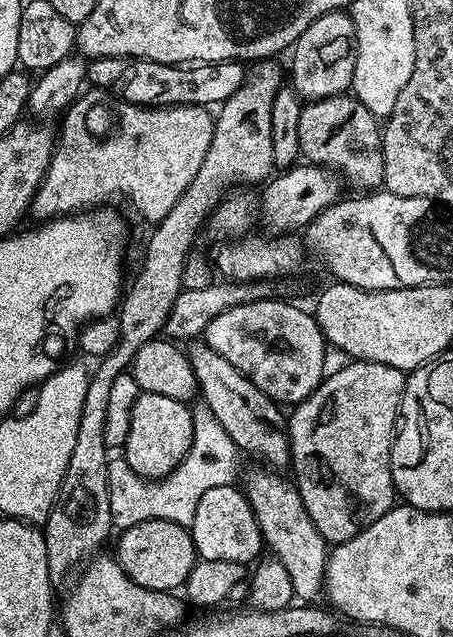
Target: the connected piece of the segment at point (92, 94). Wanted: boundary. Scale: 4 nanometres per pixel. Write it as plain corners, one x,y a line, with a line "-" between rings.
89,89
73,100
73,106
64,112
63,118
61,131
59,127
55,135
49,168
31,204
34,220
81,213
121,198
129,199
130,209
139,218
156,225
171,213
171,205
183,197
187,185
195,181
195,173
199,173
199,165
203,165
203,157
207,157
207,149
211,149
215,115
208,106
196,103
178,107
140,107
108,91

